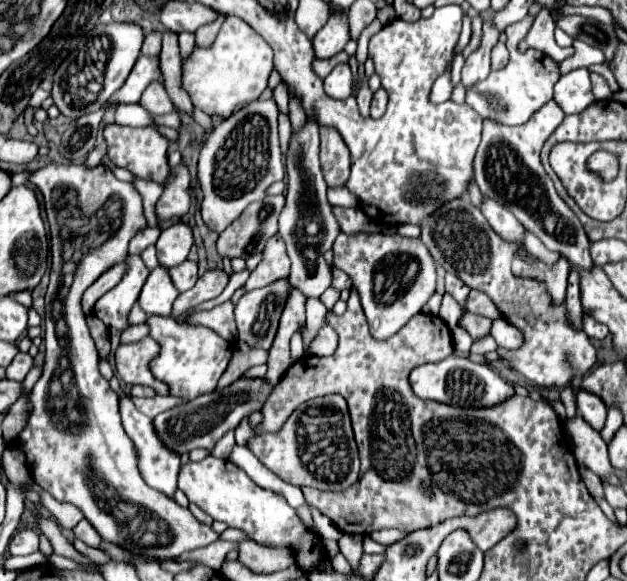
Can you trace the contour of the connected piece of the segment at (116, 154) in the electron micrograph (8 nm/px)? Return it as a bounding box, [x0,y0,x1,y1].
[104,124,168,182]

